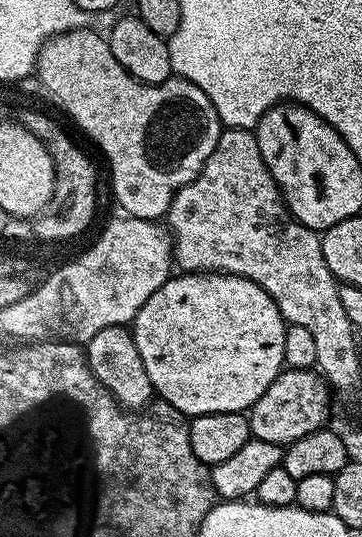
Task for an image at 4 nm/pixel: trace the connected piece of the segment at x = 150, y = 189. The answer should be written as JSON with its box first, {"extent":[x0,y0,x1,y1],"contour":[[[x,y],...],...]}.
{"extent":[36,28,223,221],"contour":[[[77,28],[59,36],[51,36],[38,52],[36,76],[58,99],[58,104],[94,139],[94,144],[110,163],[110,184],[121,211],[141,220],[161,221],[170,208],[178,189],[192,182],[202,172],[223,130],[216,106],[196,86],[187,80],[171,78],[159,84],[142,84],[116,62],[105,35],[90,28]]]}

